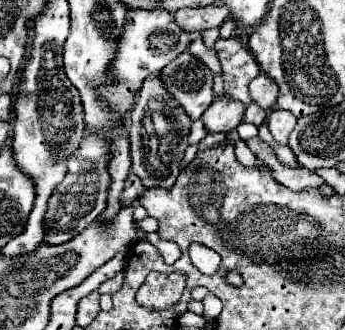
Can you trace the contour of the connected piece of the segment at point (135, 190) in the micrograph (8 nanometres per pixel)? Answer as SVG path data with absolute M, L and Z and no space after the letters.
M135 174L129 176L129 182L125 182L125 198L121 198L121 202L125 202L125 206L139 206L141 196L147 192L147 188L143 186L141 180L137 180Z

